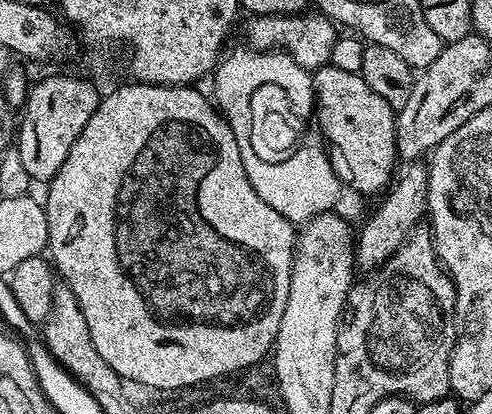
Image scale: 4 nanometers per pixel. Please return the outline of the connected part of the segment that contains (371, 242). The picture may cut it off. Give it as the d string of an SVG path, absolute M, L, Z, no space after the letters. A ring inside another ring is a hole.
M408 160L401 165L392 185L381 199L383 202L371 212L370 219L362 226L362 231L360 229L357 231L354 261L359 271L378 271L402 247L406 237L419 229L421 222L418 221L421 218L423 221L428 214L426 205L428 204L429 171L429 165L422 160Z

